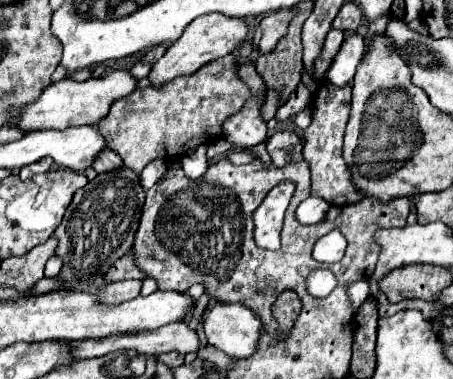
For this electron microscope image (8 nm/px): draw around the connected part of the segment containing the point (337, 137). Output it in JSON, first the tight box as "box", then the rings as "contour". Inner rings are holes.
{"box":[304,81,362,207],"contour":[[[328,81],[318,83],[318,91],[312,99],[312,123],[304,131],[304,159],[310,163],[312,175],[312,195],[322,197],[330,205],[342,207],[348,203],[356,203],[362,199],[362,193],[354,189],[350,183],[350,175],[346,163],[342,159],[342,139],[350,113],[350,87],[336,87]]]}

